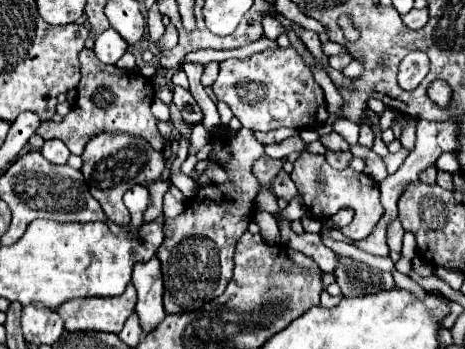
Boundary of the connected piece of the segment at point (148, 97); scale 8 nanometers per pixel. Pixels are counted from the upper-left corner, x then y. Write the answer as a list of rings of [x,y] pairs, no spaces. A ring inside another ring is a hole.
[[[82,49],[78,53],[80,59],[80,85],[78,85],[78,97],[74,101],[74,107],[64,117],[62,123],[52,120],[42,121],[42,127],[38,127],[38,135],[48,139],[60,139],[66,143],[70,153],[82,155],[86,143],[104,131],[122,131],[130,135],[144,137],[154,149],[164,149],[164,141],[160,137],[160,131],[156,127],[156,117],[150,111],[152,99],[154,99],[154,87],[152,81],[146,79],[142,73],[118,69],[114,65],[104,65],[96,59],[92,49]]]

